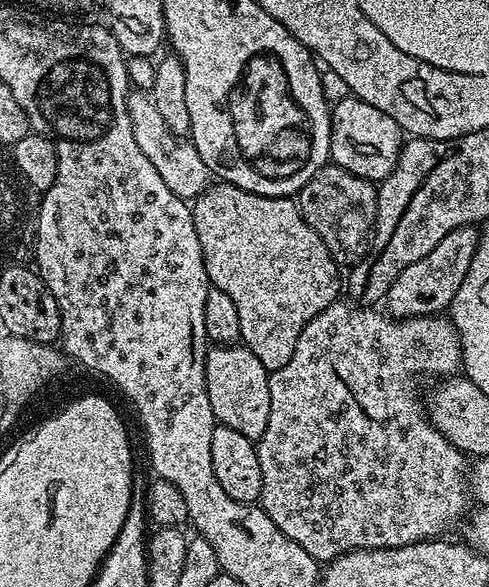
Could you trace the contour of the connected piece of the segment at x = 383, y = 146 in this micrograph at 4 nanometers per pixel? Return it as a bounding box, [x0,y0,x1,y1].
[330,97,406,181]

